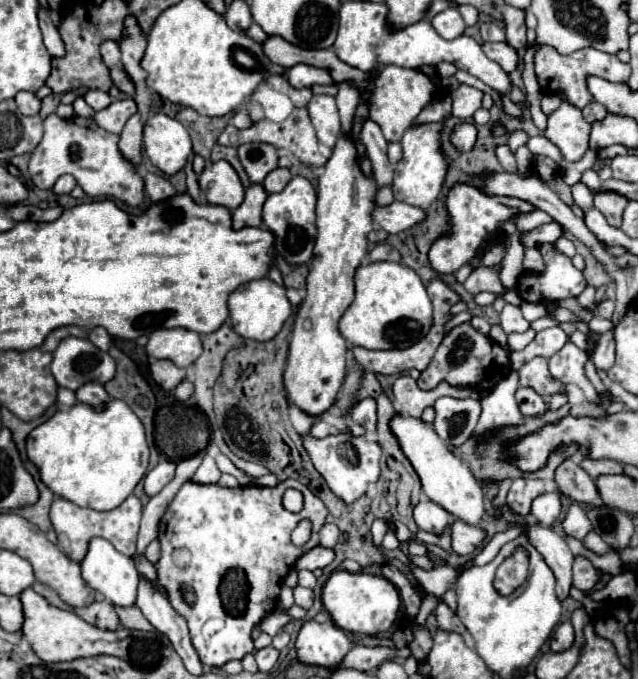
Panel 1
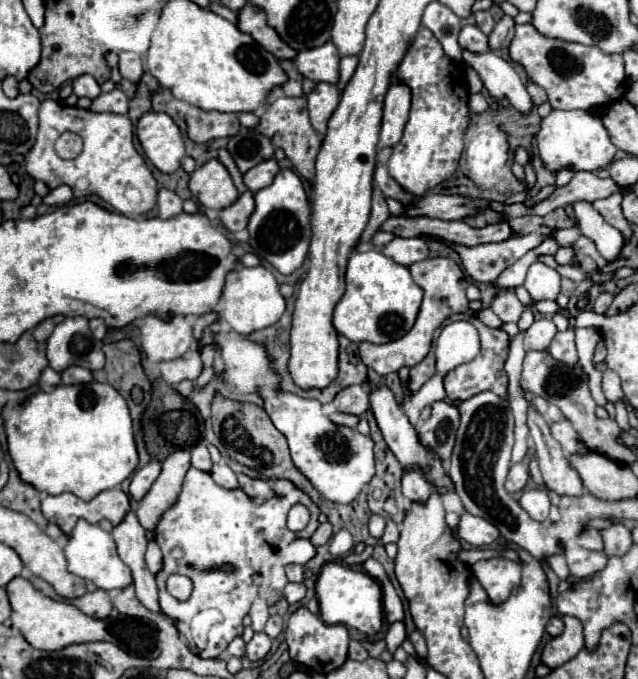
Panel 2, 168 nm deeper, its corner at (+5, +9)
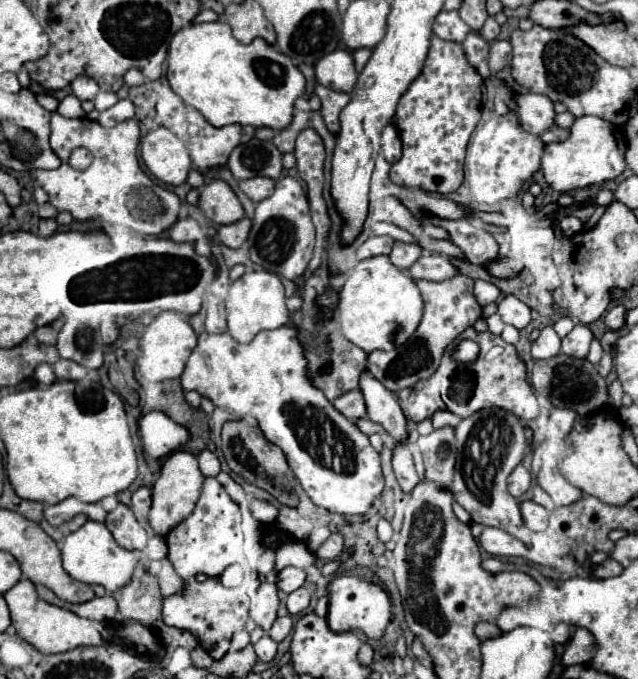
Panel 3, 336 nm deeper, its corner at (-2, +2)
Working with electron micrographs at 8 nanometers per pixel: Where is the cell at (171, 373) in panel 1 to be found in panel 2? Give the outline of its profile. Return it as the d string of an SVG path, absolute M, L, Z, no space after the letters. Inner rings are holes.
M206 328L200 338L200 350L188 350L184 356L176 360L160 364L162 378L172 386L176 386L182 380L196 380L204 368L200 352L208 344L214 344L220 350L224 368L222 372L218 372L218 376L226 382L226 386L236 394L256 392L264 400L266 414L288 440L294 466L310 480L310 484L330 502L354 502L356 496L362 492L364 484L368 484L374 476L374 442L354 428L344 428L330 422L330 418L322 414L322 404L318 400L300 398L292 392L284 392L280 388L280 376L272 368L266 344L254 342L248 336L236 334L234 330L218 332L216 336L212 336L212 330Z

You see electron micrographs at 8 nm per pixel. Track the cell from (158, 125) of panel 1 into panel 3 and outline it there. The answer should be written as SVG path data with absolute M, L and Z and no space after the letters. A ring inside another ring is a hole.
M157 127L141 139L141 157L149 171L169 185L181 185L191 169L189 149L167 127Z

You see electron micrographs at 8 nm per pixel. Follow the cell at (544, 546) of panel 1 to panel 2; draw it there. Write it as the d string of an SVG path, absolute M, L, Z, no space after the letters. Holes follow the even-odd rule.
M482 392L470 400L464 400L458 406L458 412L462 414L462 418L456 434L448 476L466 512L492 522L506 540L516 542L520 548L528 550L536 560L544 560L546 556L562 552L558 542L546 538L546 534L540 530L540 524L532 520L520 508L516 498L504 488L504 480L510 468L510 452L514 446L514 418L510 404L494 392Z

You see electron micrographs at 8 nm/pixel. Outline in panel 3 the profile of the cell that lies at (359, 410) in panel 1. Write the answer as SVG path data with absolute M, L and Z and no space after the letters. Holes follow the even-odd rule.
M359 389L341 395L337 401L333 401L333 407L351 421L359 419L359 417L367 417L367 405L365 405L363 393Z

